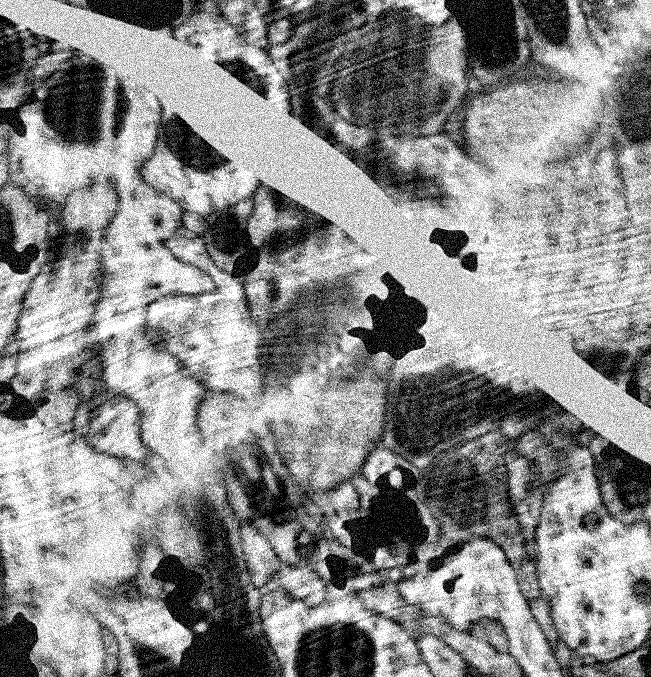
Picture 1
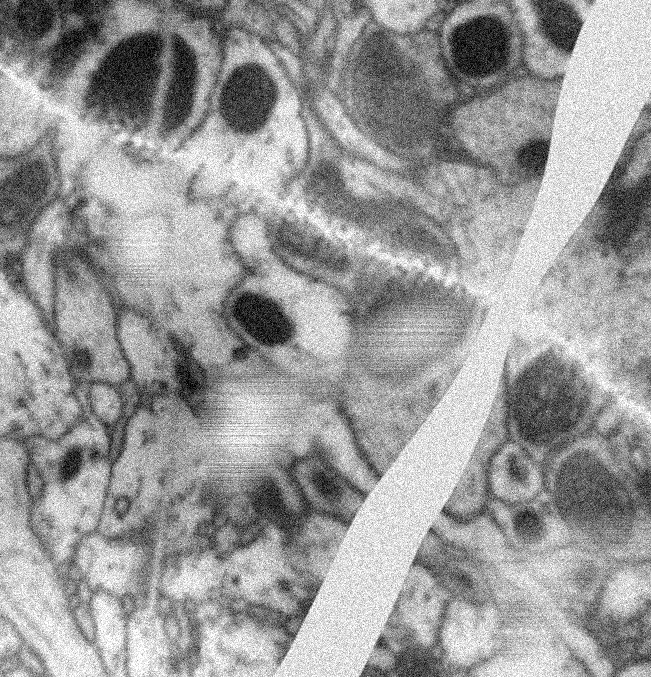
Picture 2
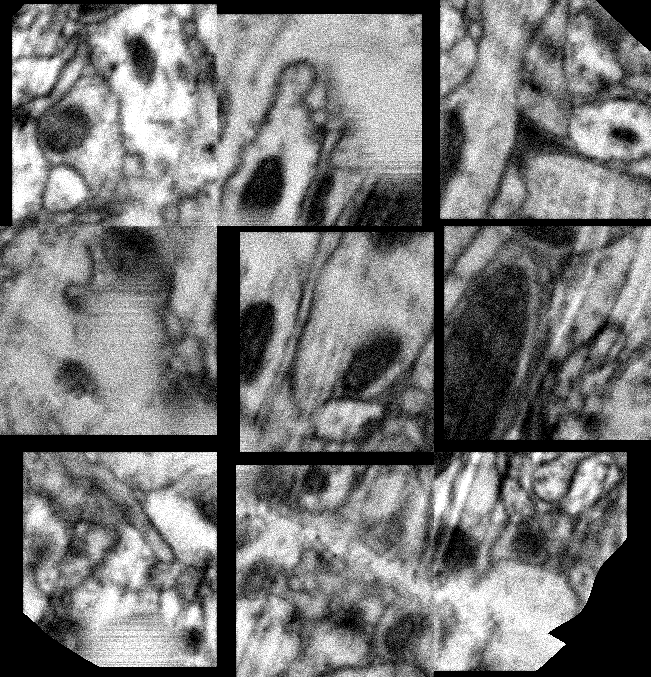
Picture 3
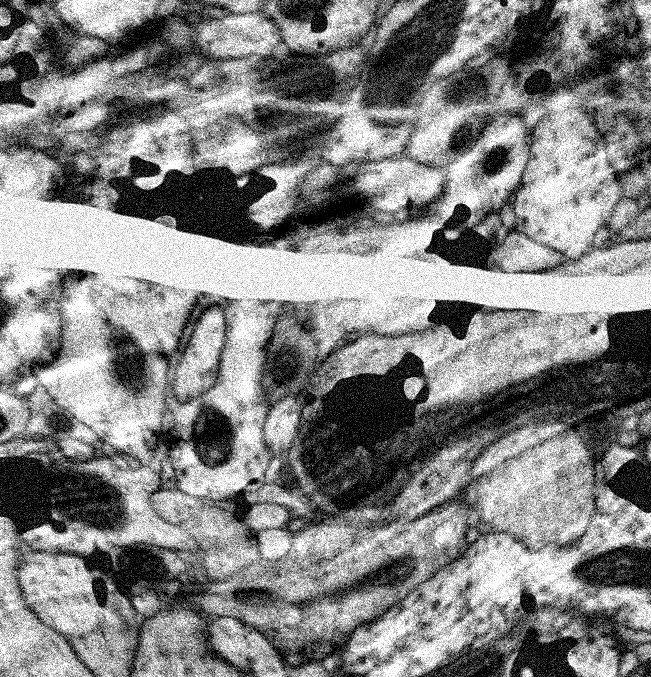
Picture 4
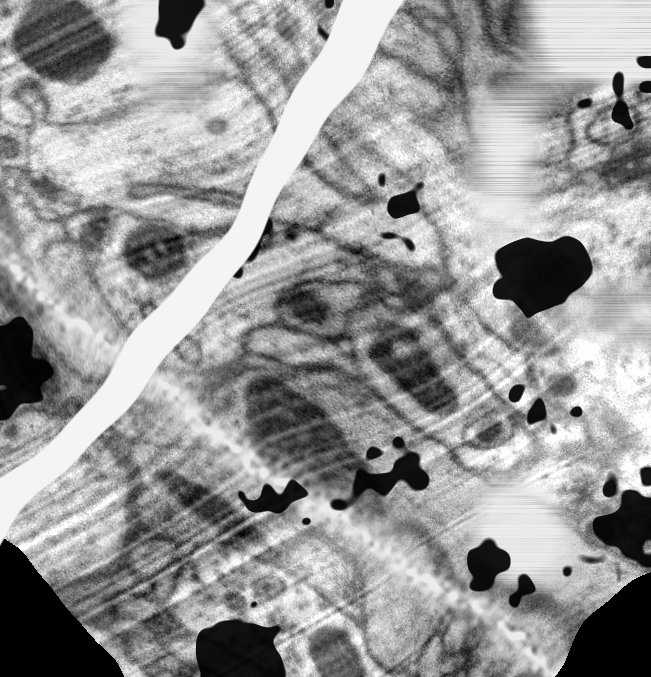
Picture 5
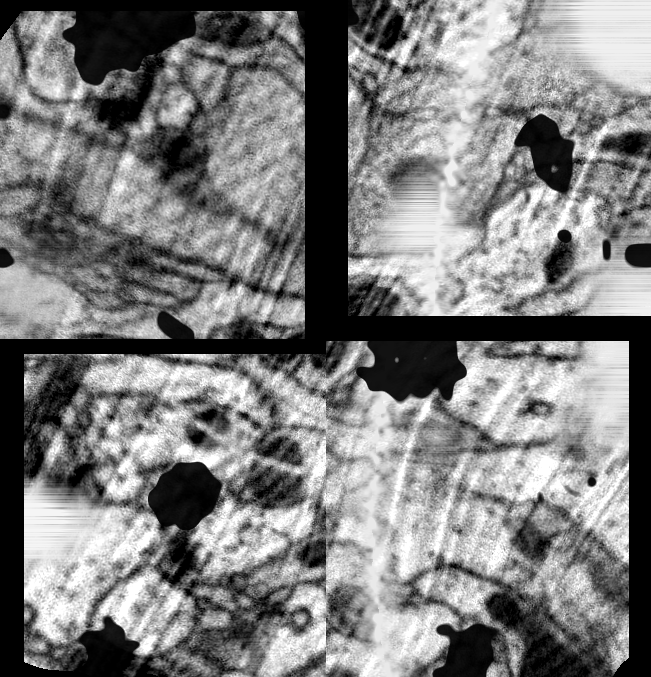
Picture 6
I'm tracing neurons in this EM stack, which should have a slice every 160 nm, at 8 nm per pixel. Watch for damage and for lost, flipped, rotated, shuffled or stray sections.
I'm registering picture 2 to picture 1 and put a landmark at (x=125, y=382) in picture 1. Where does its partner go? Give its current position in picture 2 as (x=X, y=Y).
(x=226, y=371)

